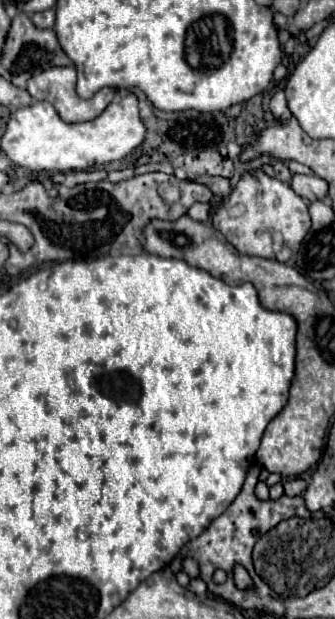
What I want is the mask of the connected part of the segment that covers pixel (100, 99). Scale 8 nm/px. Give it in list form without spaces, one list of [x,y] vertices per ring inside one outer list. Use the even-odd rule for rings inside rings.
[[[51,67],[51,69],[45,69],[37,75],[33,75],[29,81],[27,81],[27,91],[31,93],[31,97],[39,99],[39,101],[49,101],[55,105],[59,117],[67,123],[79,123],[79,121],[91,121],[95,117],[99,117],[105,107],[113,101],[113,95],[115,91],[111,87],[105,87],[101,91],[95,93],[95,97],[91,99],[81,99],[77,97],[75,93],[75,83],[77,83],[77,71],[75,67]]]

